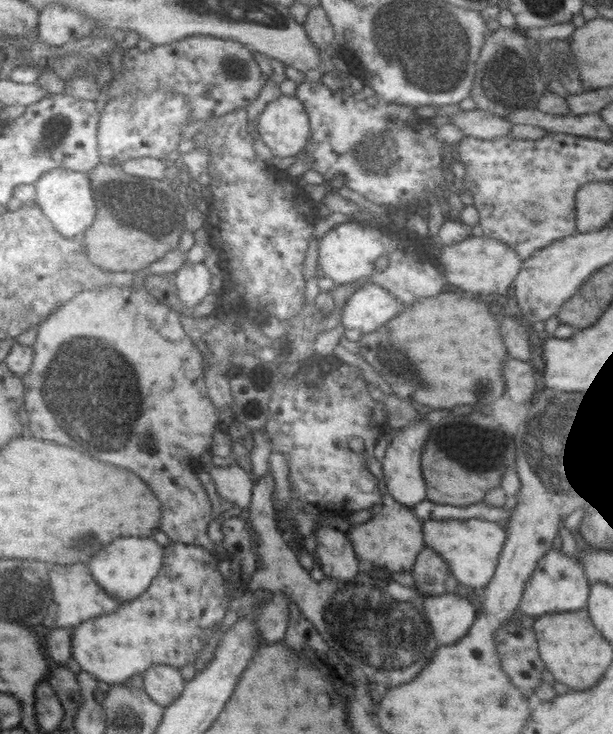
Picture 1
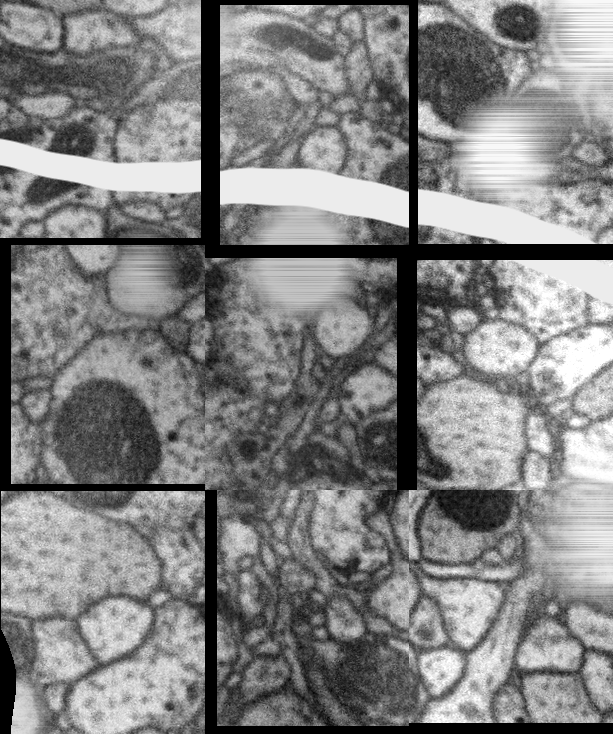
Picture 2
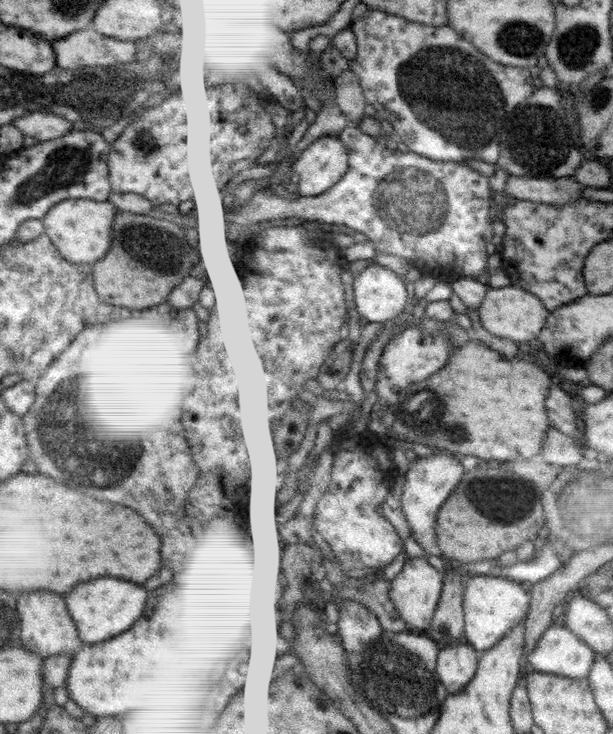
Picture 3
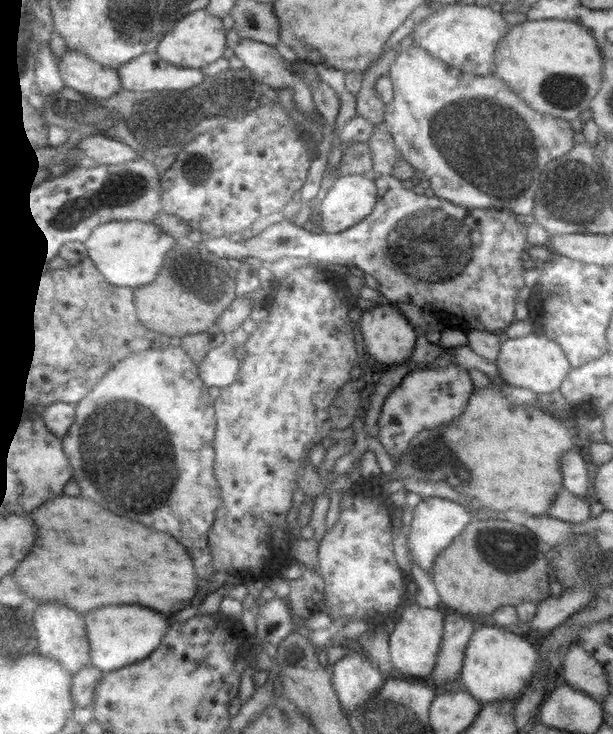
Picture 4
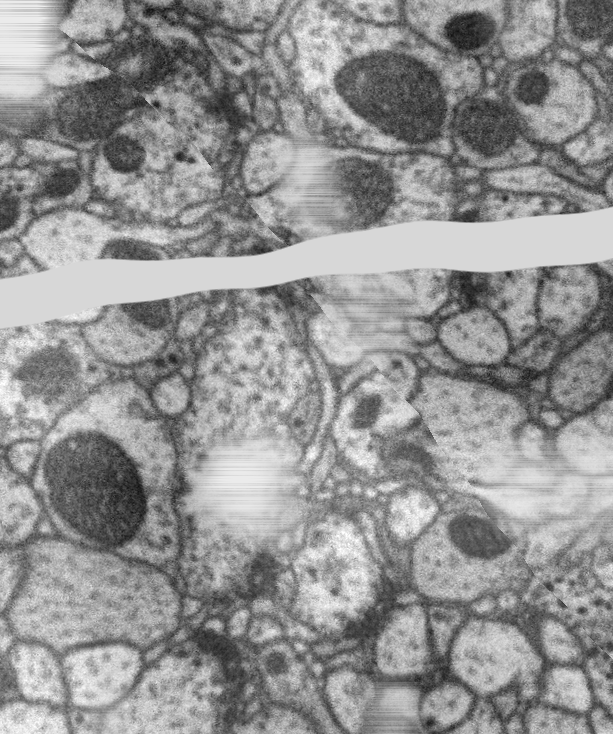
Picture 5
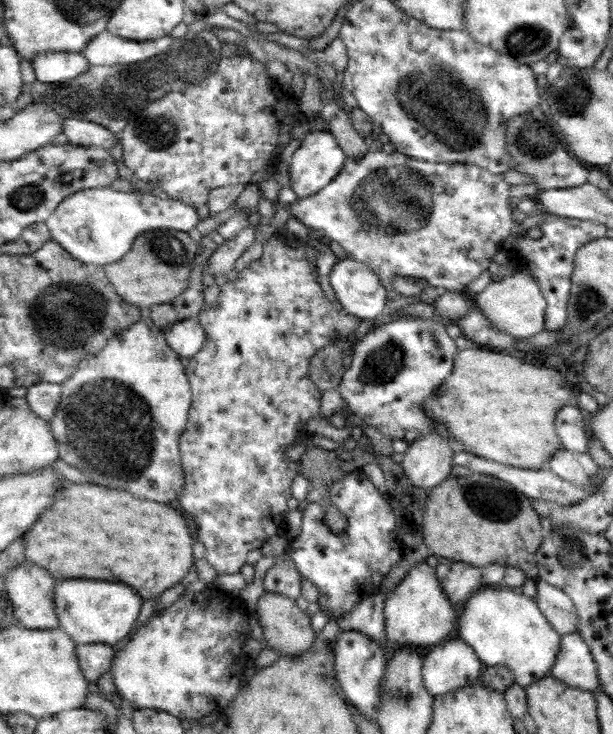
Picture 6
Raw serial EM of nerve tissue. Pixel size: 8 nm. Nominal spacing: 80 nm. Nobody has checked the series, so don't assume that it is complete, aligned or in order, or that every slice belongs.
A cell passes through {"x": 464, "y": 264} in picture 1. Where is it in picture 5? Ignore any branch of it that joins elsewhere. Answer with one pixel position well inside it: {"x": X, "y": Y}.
{"x": 474, "y": 337}

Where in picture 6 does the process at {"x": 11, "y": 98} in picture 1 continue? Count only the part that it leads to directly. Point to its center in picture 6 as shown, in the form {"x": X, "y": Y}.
{"x": 78, "y": 132}

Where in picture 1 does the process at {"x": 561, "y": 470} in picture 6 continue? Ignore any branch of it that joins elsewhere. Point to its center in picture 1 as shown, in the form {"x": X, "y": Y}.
{"x": 518, "y": 377}

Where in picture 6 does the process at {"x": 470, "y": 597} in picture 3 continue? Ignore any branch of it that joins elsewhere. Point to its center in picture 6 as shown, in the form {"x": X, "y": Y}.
{"x": 506, "y": 629}

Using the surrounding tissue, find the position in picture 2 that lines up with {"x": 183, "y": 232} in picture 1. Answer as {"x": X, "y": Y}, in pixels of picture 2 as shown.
{"x": 203, "y": 284}

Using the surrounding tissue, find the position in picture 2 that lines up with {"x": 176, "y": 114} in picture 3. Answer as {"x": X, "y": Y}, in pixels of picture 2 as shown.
{"x": 186, "y": 92}

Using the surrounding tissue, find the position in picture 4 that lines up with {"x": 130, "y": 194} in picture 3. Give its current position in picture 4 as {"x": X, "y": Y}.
{"x": 177, "y": 221}

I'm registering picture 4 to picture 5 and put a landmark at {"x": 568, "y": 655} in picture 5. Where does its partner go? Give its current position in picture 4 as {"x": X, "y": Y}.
{"x": 582, "y": 681}

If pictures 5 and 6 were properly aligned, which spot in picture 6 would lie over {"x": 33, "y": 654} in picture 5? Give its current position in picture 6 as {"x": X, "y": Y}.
{"x": 37, "y": 586}

